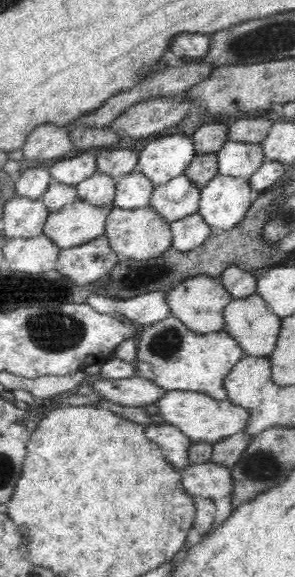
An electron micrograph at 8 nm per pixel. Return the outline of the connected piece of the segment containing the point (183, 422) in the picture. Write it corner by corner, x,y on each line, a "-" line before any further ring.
167,391
155,403
165,423
175,425
183,434
192,439
193,443
216,443
232,434
242,432
244,426
251,421
251,410
237,406
228,400
211,398
207,394
193,391

